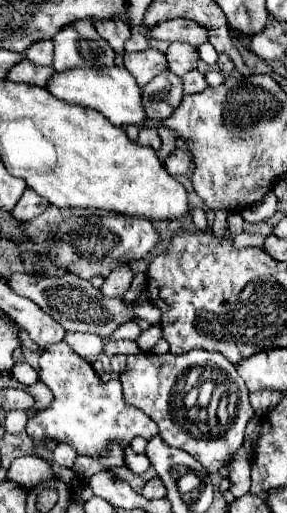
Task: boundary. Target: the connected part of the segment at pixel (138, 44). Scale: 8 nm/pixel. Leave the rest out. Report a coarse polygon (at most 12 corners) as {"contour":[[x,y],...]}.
{"contour":[[139,31],[125,43],[127,51],[143,51],[149,47],[149,39]]}

